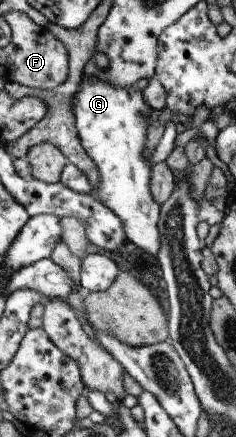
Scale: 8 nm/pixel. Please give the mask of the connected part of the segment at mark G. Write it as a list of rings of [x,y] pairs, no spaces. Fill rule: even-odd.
[[[83,81],[73,99],[75,105],[75,126],[82,147],[94,160],[99,171],[99,188],[95,196],[120,219],[128,241],[146,253],[157,257],[161,248],[161,237],[158,229],[160,206],[154,201],[150,191],[151,167],[145,160],[146,132],[149,128],[151,107],[146,105],[143,95],[134,87],[117,88],[104,81]]]

